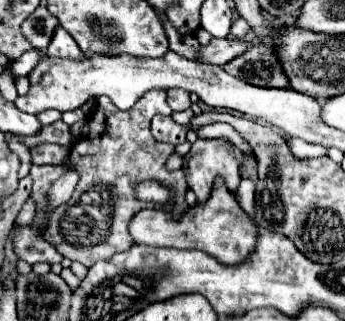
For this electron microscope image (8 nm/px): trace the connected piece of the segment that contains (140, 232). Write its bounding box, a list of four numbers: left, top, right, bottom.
[129,178,257,264]

